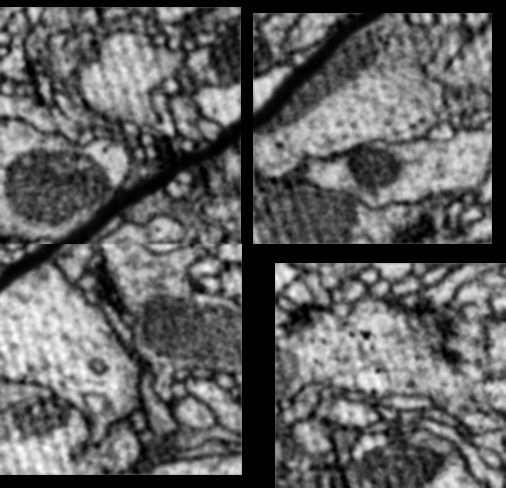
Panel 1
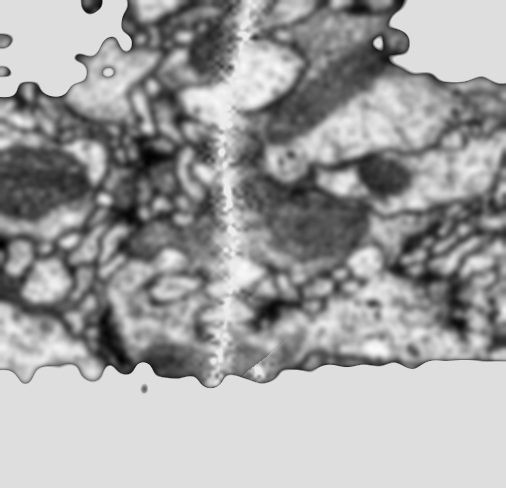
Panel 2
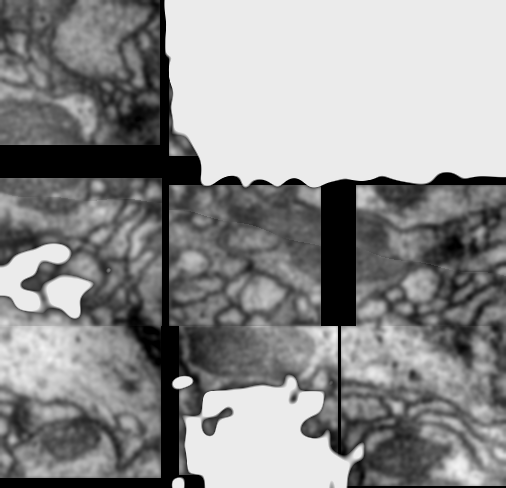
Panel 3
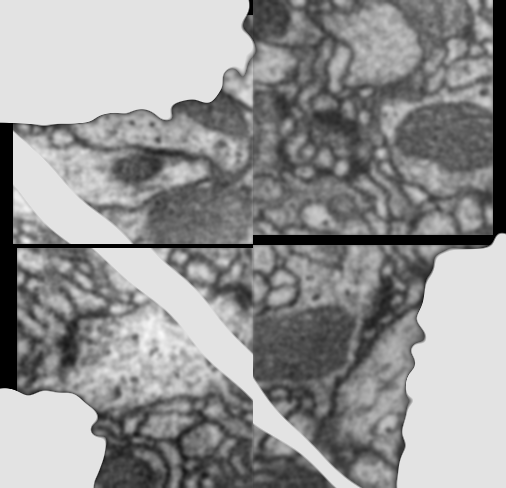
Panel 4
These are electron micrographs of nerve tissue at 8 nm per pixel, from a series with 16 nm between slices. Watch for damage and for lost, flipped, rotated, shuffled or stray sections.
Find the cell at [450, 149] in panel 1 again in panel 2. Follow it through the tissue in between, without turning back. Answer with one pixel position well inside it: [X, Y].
[389, 183]

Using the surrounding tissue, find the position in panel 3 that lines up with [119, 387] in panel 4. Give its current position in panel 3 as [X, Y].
[410, 372]

